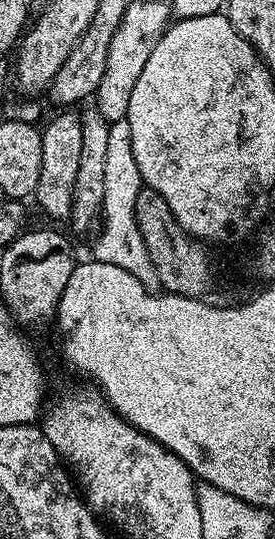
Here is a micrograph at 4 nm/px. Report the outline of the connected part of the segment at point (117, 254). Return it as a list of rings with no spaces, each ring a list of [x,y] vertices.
[[[125,119],[115,120],[108,134],[108,163],[104,165],[104,206],[100,227],[93,237],[92,256],[100,262],[108,262],[108,266],[120,266],[120,270],[128,270],[128,274],[132,274],[132,278],[136,278],[147,290],[154,290],[159,287],[158,269],[144,246],[140,226],[134,217],[136,194],[140,194],[143,187],[140,166],[136,166],[136,157],[132,155],[132,130],[128,130]]]

